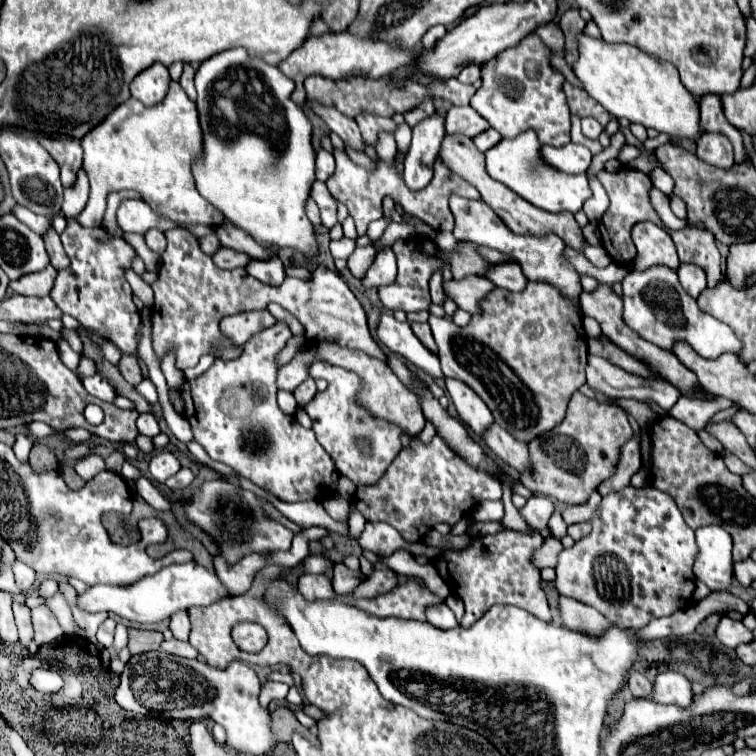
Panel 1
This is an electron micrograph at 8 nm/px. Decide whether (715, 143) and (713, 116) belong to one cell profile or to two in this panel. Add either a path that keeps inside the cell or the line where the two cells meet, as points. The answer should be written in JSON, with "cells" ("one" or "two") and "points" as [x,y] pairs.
{"cells":"two","points":[[703,132],[717,132],[720,134],[725,134],[732,143],[735,163]]}

